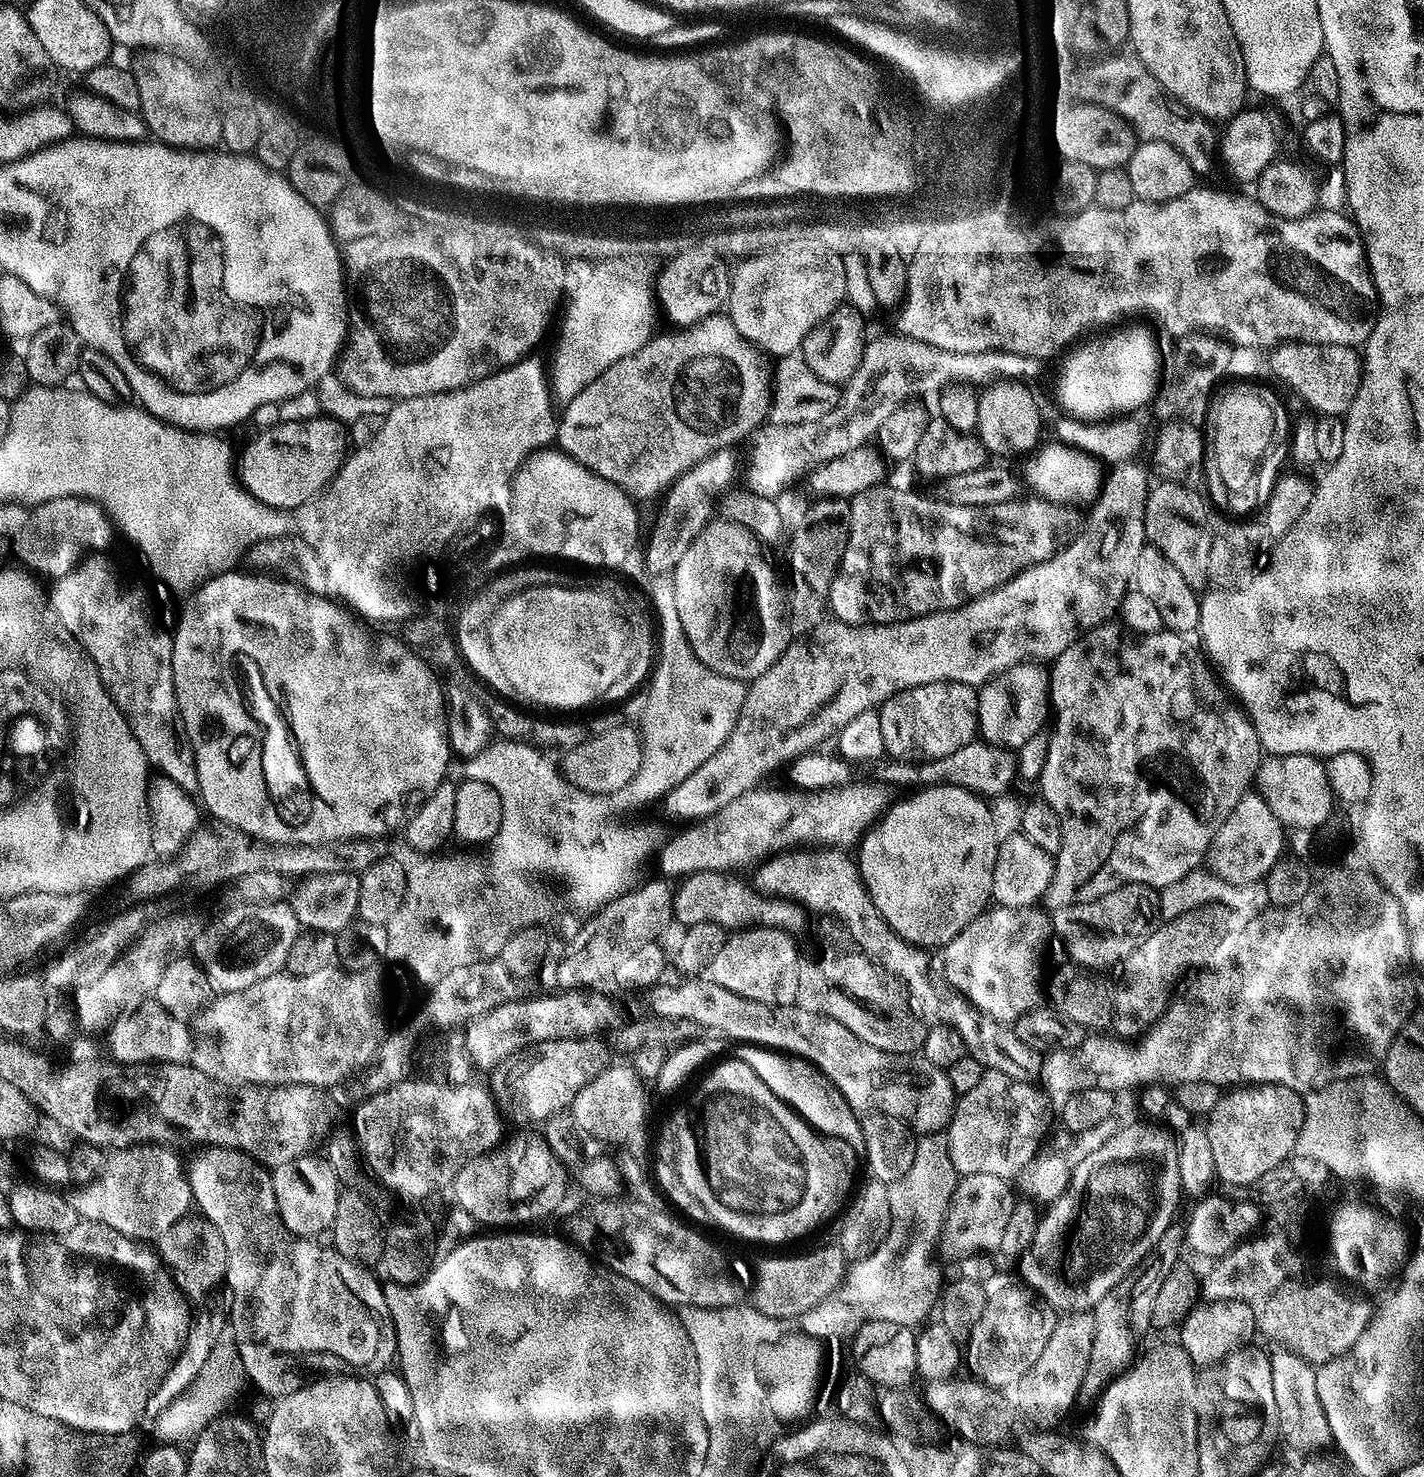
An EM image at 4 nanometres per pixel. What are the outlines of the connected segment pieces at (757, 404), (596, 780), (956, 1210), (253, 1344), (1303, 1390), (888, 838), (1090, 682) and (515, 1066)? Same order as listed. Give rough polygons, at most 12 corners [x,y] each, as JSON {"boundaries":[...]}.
{"boundaries":[[[727,314],[655,335],[555,443],[633,501],[765,423]],[[616,724],[563,753],[575,788],[615,797],[644,761],[641,733]],[[995,1174],[959,1181],[946,1240],[995,1253],[1018,1199]],[[205,1147],[187,1167],[228,1251],[230,1334],[271,1398],[317,1356],[396,1360],[381,1281],[278,1214],[272,1173]],[[1273,1351],[1283,1443],[1303,1454],[1332,1444],[1316,1368]],[[921,787],[860,837],[901,938],[943,949],[989,907],[989,801]],[[1201,649],[1051,661],[1049,909],[1205,863],[1262,759]],[[604,1038],[538,1042],[491,1069],[507,1115],[571,1109],[613,1060]]]}

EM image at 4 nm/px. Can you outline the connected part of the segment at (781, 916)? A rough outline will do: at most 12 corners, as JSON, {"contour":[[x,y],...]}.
{"contour":[[727,871],[683,877],[672,894],[680,926],[714,922],[795,933],[794,902],[765,898]]}

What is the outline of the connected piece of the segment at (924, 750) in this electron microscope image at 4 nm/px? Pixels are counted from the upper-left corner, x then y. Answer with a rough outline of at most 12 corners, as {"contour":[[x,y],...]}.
{"contour":[[930,682],[878,711],[889,757],[922,761],[977,739],[977,689]]}

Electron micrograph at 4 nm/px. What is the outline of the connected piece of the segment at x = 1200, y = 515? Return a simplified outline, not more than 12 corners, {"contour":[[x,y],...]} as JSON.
{"contour":[[1149,487],[1144,538],[1197,590],[1209,587],[1210,504]]}

